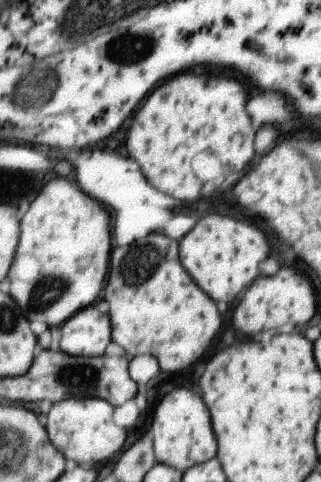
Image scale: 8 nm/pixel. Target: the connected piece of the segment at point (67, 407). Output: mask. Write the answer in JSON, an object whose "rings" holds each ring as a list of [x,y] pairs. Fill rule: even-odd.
{"rings":[[[77,396],[50,404],[46,413],[49,440],[71,462],[89,464],[107,460],[119,452],[125,442],[125,429],[111,420],[111,412],[111,403],[101,398]]]}

